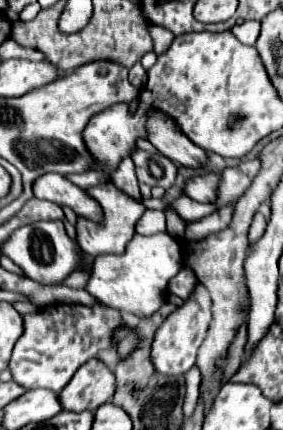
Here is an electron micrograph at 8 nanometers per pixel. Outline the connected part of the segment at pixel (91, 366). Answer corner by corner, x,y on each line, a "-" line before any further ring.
90,360
78,368
78,374
74,374
70,386
58,394
58,400
62,402
64,410
94,412
112,398
114,390
114,374
104,366
102,360

